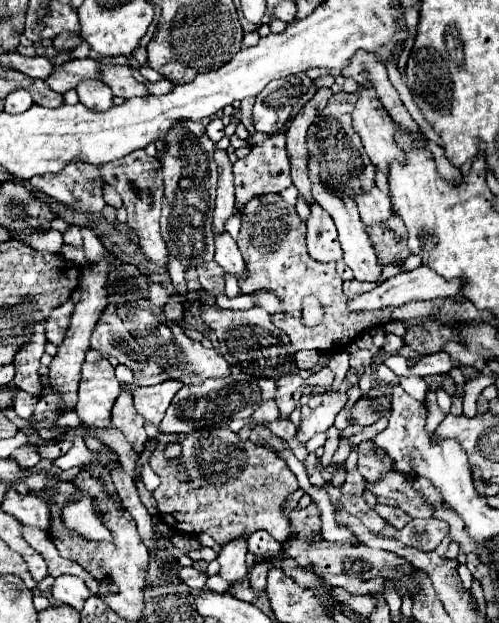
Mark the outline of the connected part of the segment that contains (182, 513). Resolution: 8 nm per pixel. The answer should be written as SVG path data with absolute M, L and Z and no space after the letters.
M230 429L178 435L178 443L182 445L182 457L178 461L186 463L188 481L178 479L176 465L170 465L170 459L164 457L162 443L156 445L150 457L150 467L162 481L154 491L154 499L166 525L190 535L204 531L218 545L258 529L266 529L280 545L292 539L292 523L282 503L296 491L296 479L276 451L252 441L240 441Z

